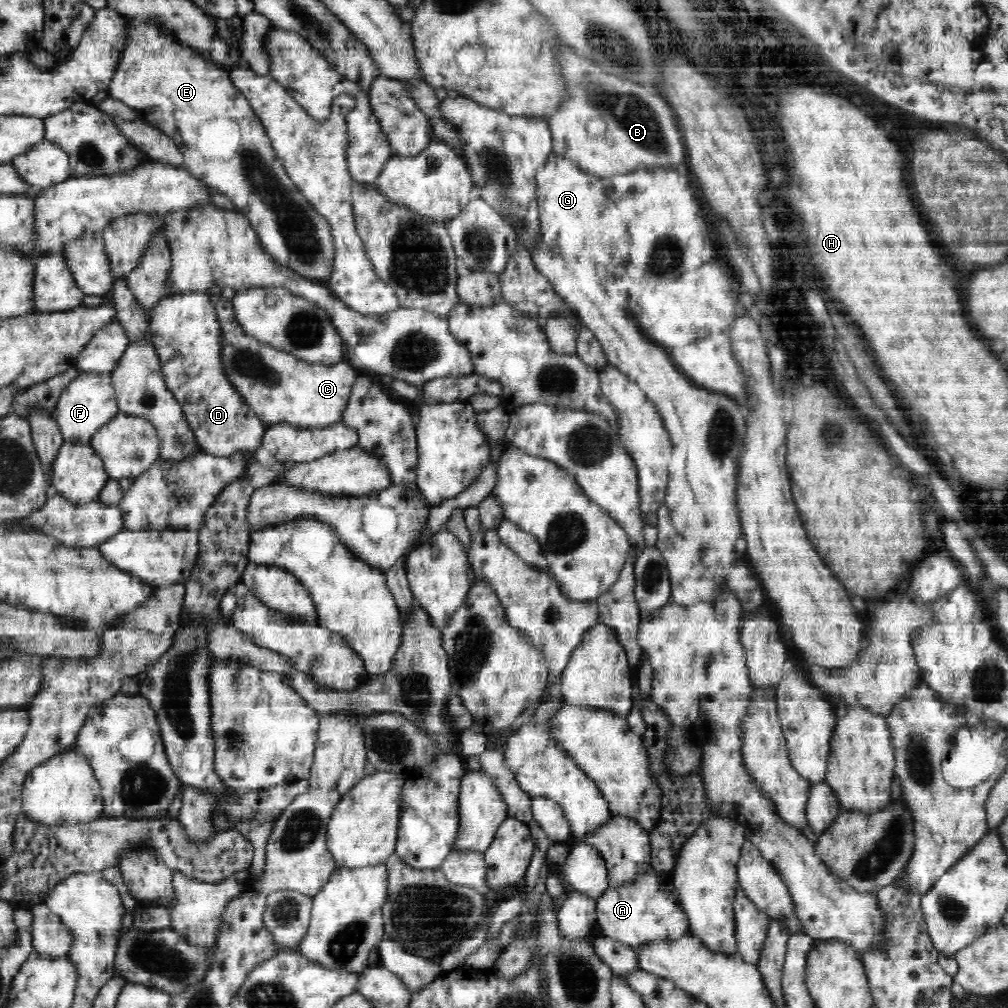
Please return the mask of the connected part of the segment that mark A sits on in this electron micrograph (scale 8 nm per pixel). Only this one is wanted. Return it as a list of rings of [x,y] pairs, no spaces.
[[[649,871],[640,878],[631,881],[629,885],[620,888],[608,887],[604,890],[597,904],[597,927],[604,937],[622,942],[622,945],[632,948],[646,946],[647,944],[660,941],[674,941],[690,935],[689,918],[682,909],[679,892],[673,885],[673,871],[660,872]]]

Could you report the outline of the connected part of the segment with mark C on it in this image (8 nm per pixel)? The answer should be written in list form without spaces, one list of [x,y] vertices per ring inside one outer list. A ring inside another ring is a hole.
[[[222,298],[215,304],[219,328],[221,328],[221,364],[227,380],[245,404],[249,406],[262,423],[266,426],[278,423],[290,423],[294,427],[322,428],[334,426],[342,421],[342,413],[346,408],[354,381],[359,376],[347,361],[340,361],[333,365],[309,363],[278,350],[253,336],[247,335],[238,324],[230,299]]]

